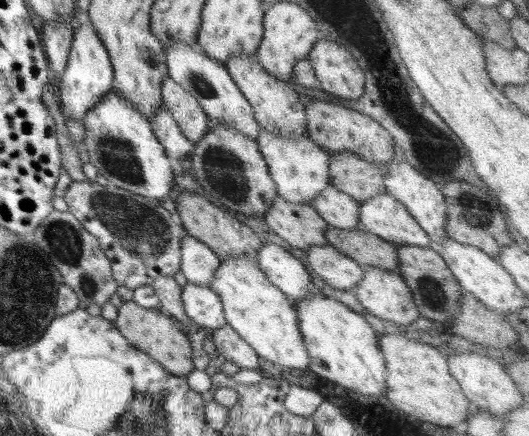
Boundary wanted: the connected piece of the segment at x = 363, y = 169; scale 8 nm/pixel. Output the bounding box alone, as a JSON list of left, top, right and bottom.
[328,152,386,204]

